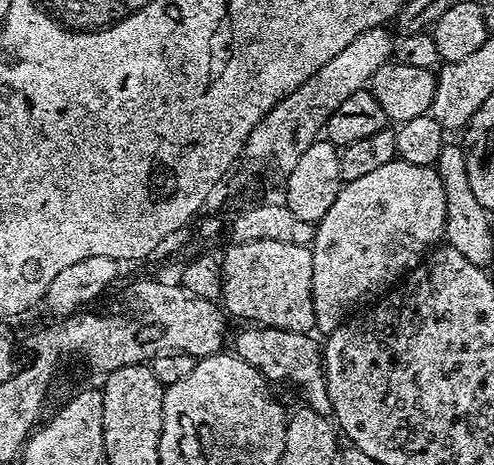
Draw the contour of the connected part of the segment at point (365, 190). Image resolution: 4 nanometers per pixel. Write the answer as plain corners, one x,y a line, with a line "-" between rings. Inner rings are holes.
395,158
387,165
359,177
359,181
344,184
339,197
335,197
335,205
331,205
320,223
316,224
317,232
311,244
316,330
328,337
340,323
345,322
354,310
352,307
364,295
371,294
384,283
392,284
400,280
403,273
416,267
431,245
444,236
446,217
447,197
443,197
443,181
439,181
436,167
407,165
407,161

